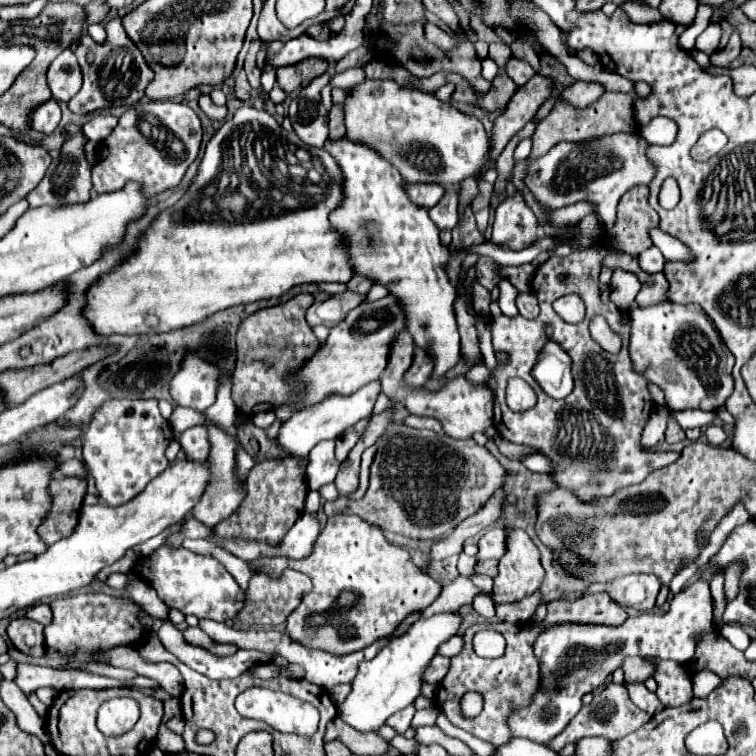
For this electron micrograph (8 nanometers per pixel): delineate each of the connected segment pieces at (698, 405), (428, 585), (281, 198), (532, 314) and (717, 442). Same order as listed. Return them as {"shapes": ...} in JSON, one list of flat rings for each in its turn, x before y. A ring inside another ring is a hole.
{"shapes":[[[666,301,666,303,658,303,658,305,650,305,650,307,630,309,630,347,628,347,628,351,630,351,634,371,664,391,666,403,672,411,718,409,726,403,726,399,734,391,734,379,732,379,734,357,726,349,718,329,710,321,710,317,700,309,700,305,678,305,678,303]],[[354,515,330,517,314,553,302,561,290,561,290,567,306,573,314,589,288,617,288,635,292,641,330,653,352,653,394,633,410,613,432,605,442,589,414,565,406,549,392,545,382,529]],[[240,107,232,119,224,121,222,127,214,133,214,137,206,145,206,153,200,161,198,175,188,189,188,193,168,211,160,213,152,227,144,233,136,255,130,259,130,265,122,265,118,273,110,273,106,281,98,281,94,289,88,289,90,293,90,309,86,309,86,317,94,321,94,329,98,333,112,335,134,335,134,333,166,333,170,329,182,329,182,325,194,325,198,321,204,321,206,317,224,311,234,305,244,305,244,303,254,303,260,299,270,299,270,297,282,297,286,291,290,291,296,285,302,283,320,283,320,281,340,281,346,283,354,277,352,269,352,253,350,253,350,243,346,241,344,235,340,235,332,223,328,221,328,215,342,203,342,185,344,185,344,175,334,157,326,149,318,149,312,145,306,145,302,139,298,139,296,133,286,131,268,111,258,111,254,107],[244,193,254,193,254,203,246,199]],[[520,293,516,297,516,307,520,311,522,317,526,319,536,319,538,313,540,313,540,307,538,307,538,299,534,293]],[[710,425,707,427,706,437,708,442,714,446,720,446,727,438,723,429,716,425]]]}

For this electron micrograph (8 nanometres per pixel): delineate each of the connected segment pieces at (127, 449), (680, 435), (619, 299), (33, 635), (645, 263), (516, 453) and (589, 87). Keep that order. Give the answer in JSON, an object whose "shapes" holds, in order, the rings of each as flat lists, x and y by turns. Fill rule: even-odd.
{"shapes":[[[114,399,104,403,94,413,82,439,84,461,96,481,98,497,110,507,120,507,142,493,168,467,164,451,172,439,174,431,162,419,156,399]],[[672,415,668,417,668,429,666,429,666,443,678,443,682,441,686,435,684,435,684,429,672,419]],[[616,269,614,271,614,277,612,277,612,283,610,283,610,299,612,303,622,311,626,313,632,305,632,301,636,299,638,291,640,291,640,281,636,275,628,273,628,271,622,271,622,269]],[[16,617,10,621,6,633,18,651,22,651,30,657,46,655,44,625,38,625,36,621,26,621,24,617]],[[650,247,650,251,646,249,646,253,638,255,638,265,644,273,660,273,660,271,664,271,666,261,656,247]],[[498,437,498,439,496,439,496,445,498,445,498,449,500,449,506,457,510,457,510,459,518,459,522,453,530,453,530,451,534,451,534,449,530,449,530,447,514,445,514,443,510,443,510,441,502,439,502,437]],[[576,81,572,87,560,89,560,95,566,97,576,107,588,107,594,101,598,101,604,91,606,89,604,89,602,83,596,83,596,81]]]}

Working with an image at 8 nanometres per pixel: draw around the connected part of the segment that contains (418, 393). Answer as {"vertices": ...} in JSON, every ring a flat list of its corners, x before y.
{"vertices":[[402,333,402,337,398,337,398,341,394,341,394,349,390,353,390,365,386,367,386,371,380,377,382,391,390,401,394,401,394,405,402,403,412,415,438,419,444,427,444,433,452,439,472,439,474,433,484,433,492,425,494,395,488,385,476,385,476,383,468,381,464,375,460,375,460,377,450,379,444,389,434,391,434,393,418,389,418,387,408,387,404,381,404,373,412,365,412,357,414,357,414,339,410,337,410,333]]}

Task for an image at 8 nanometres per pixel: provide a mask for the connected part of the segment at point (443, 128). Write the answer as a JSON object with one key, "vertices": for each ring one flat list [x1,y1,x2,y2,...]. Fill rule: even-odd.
{"vertices":[[364,79,362,83,348,89,348,97,344,101,344,121,346,121,346,137,356,141,368,149,374,149,386,161,390,161,400,175,408,183,442,183,456,185,468,175,474,175,482,169,496,169,496,163,490,161,490,141,482,127,482,123,474,115,466,115,458,111,450,103,438,101,430,93,422,93,418,89,406,89,396,81,384,79]]}

